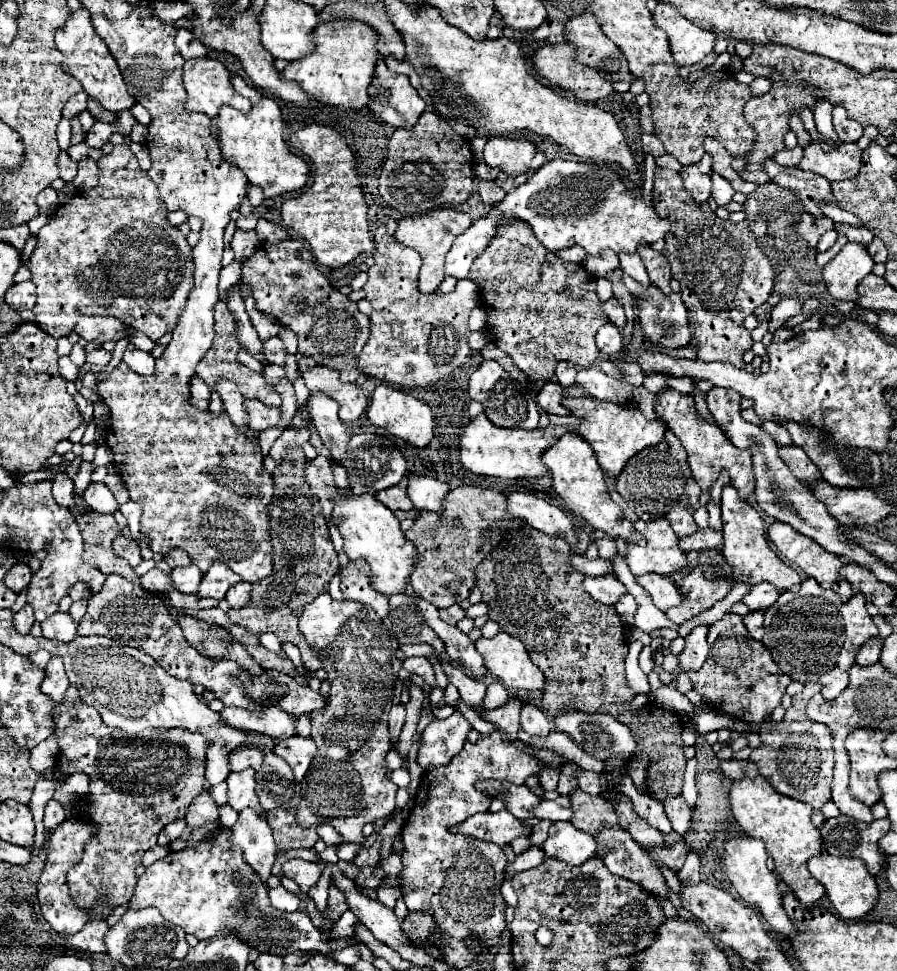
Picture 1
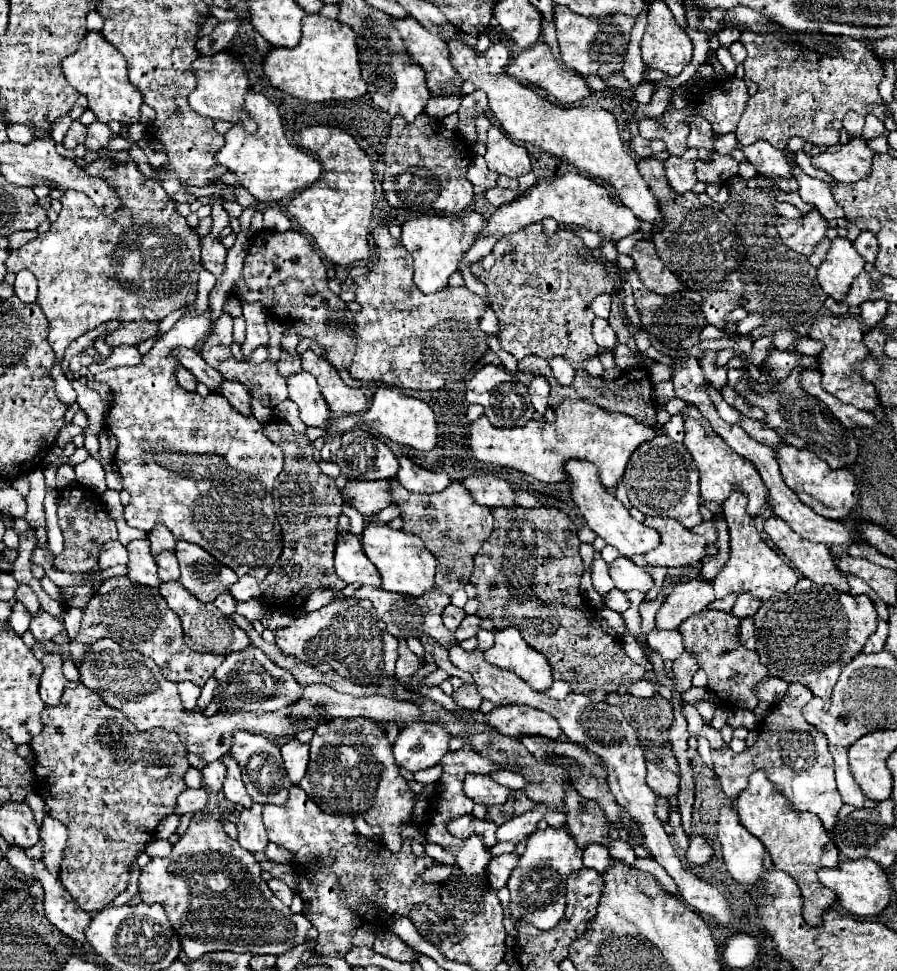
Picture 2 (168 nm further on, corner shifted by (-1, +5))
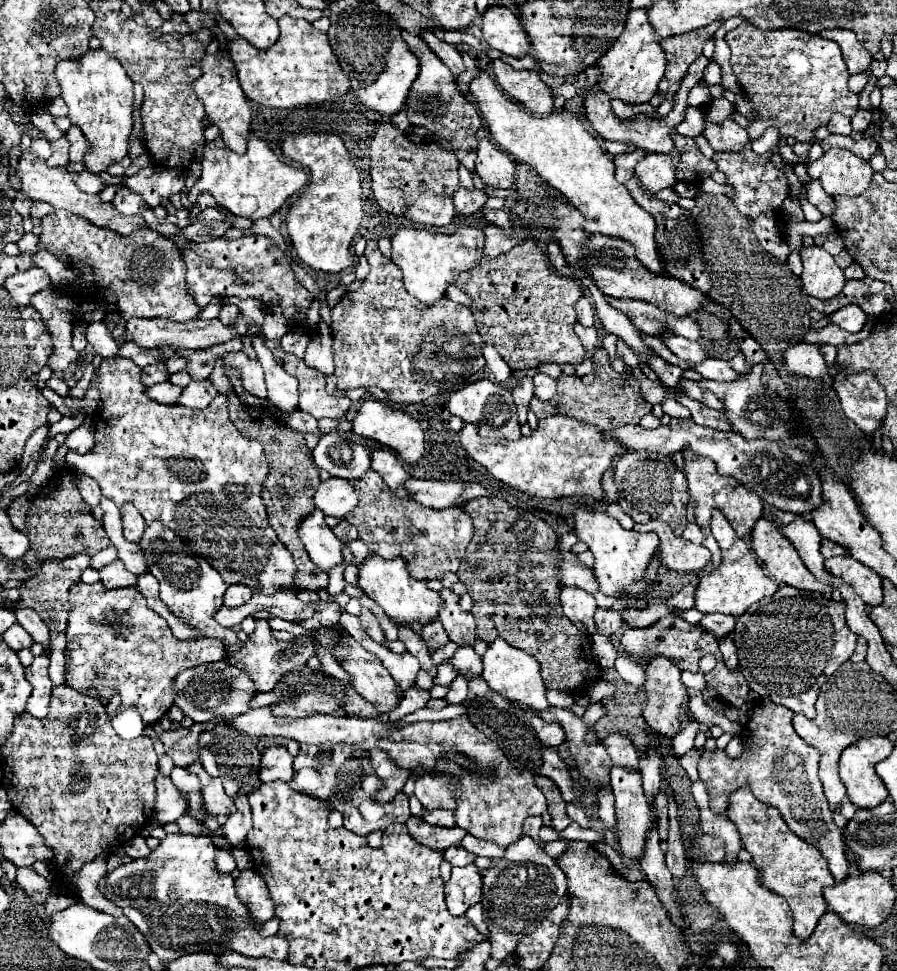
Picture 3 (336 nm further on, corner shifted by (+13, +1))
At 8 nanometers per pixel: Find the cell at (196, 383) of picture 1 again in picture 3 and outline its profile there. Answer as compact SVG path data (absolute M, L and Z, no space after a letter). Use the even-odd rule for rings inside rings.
M148 364L142 368L142 380L144 380L144 386L152 386L156 382L166 382L168 380L168 374L166 374L166 366L164 364Z

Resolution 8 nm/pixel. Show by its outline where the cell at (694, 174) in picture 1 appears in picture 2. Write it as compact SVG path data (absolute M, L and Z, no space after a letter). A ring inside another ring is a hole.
M688 148L686 154L682 154L682 156L670 156L664 162L668 182L670 182L670 186L678 194L690 192L694 188L694 184L698 182L696 170L694 170L694 162L696 160L698 160L698 150L696 148Z

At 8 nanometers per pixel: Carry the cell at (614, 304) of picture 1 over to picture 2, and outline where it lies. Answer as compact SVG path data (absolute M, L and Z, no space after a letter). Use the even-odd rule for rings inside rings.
M600 294L594 302L592 302L592 310L598 318L610 318L610 294Z

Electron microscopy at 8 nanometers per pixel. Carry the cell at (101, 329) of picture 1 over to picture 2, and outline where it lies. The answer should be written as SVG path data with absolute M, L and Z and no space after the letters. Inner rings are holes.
M122 322L114 332L108 332L104 336L104 342L114 348L120 344L138 344L148 338L154 338L158 334L158 322Z

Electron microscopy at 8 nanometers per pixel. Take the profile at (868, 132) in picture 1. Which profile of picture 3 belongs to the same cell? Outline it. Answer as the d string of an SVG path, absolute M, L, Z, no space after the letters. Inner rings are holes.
M858 110L854 116L852 116L852 128L856 132L864 132L868 126L870 126L870 120L872 120L872 112L870 110Z

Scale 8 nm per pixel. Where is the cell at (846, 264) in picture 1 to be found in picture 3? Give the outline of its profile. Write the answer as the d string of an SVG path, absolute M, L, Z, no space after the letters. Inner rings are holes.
M804 246L800 250L800 260L804 266L800 280L808 296L830 300L842 292L846 282L844 272L822 246Z

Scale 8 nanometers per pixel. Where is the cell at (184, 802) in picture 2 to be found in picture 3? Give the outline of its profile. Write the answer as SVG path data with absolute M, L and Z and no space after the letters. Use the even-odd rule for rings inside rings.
M156 774L156 818L162 824L178 820L186 812L184 800L180 800L178 788L172 784L170 776Z

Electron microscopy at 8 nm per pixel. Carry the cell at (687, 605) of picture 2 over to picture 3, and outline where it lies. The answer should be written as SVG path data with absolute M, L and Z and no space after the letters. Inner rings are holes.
M652 604L644 610L638 610L638 608L622 610L622 620L632 628L648 628L656 620L660 620L662 616L668 616L668 614L670 614L670 610L666 608L666 604Z

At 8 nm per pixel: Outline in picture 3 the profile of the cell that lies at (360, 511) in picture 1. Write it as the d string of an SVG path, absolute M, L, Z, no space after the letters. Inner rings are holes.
M368 556L366 562L360 566L360 574L358 574L358 588L372 598L388 616L396 626L408 626L416 620L420 620L420 624L428 624L432 620L438 618L440 608L444 608L444 600L440 598L440 592L432 592L426 582L422 580L414 580L402 558L394 558L394 560L382 560L380 556Z

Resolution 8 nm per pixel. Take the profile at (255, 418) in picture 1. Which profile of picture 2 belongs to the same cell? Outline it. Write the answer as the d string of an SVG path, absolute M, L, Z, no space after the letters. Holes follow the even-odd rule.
M224 380L220 394L226 396L228 402L230 402L238 412L242 412L242 416L252 416L252 400L250 400L250 394L248 394L248 390L246 390L240 382Z

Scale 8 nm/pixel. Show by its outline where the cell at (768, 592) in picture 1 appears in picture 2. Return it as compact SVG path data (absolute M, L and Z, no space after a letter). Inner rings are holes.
M742 594L742 596L738 596L738 600L732 608L732 614L738 616L738 618L754 616L758 612L760 604L762 604L762 600L754 600L754 596L750 596L750 594Z

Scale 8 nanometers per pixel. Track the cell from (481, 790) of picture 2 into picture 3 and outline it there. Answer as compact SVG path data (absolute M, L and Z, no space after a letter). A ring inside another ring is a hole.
M416 776L416 798L422 802L426 810L442 808L442 810L454 810L456 800L452 790L456 788L454 782L448 782L448 776Z

